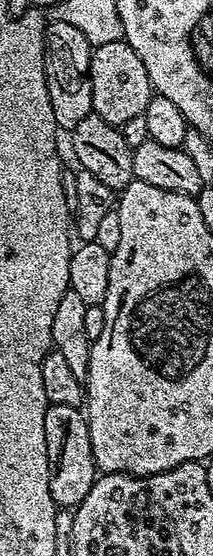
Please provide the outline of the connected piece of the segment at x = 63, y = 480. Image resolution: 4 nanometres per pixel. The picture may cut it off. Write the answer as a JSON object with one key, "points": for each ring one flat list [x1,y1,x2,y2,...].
{"points":[[49,404,44,412,44,444,48,448,50,475,48,492,52,492,54,505,59,508,76,508,88,496,94,479,100,471,94,465,92,436,88,436,86,415,77,406]]}

